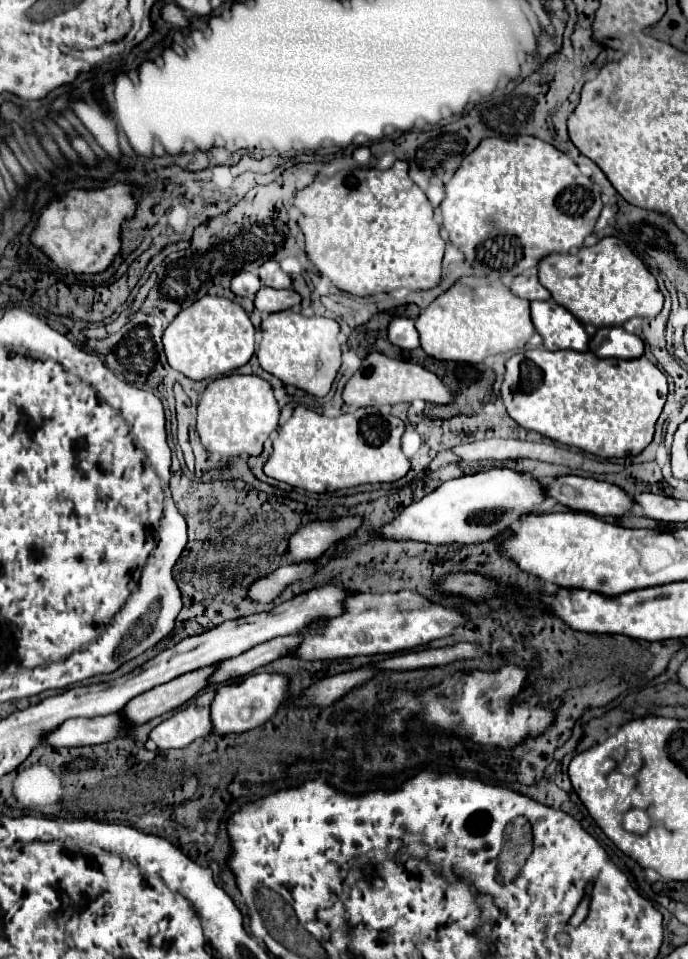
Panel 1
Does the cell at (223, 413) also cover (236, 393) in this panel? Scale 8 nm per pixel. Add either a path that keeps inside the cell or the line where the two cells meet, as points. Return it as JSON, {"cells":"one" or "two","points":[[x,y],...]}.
{"cells":"one","points":[[221,401]]}

